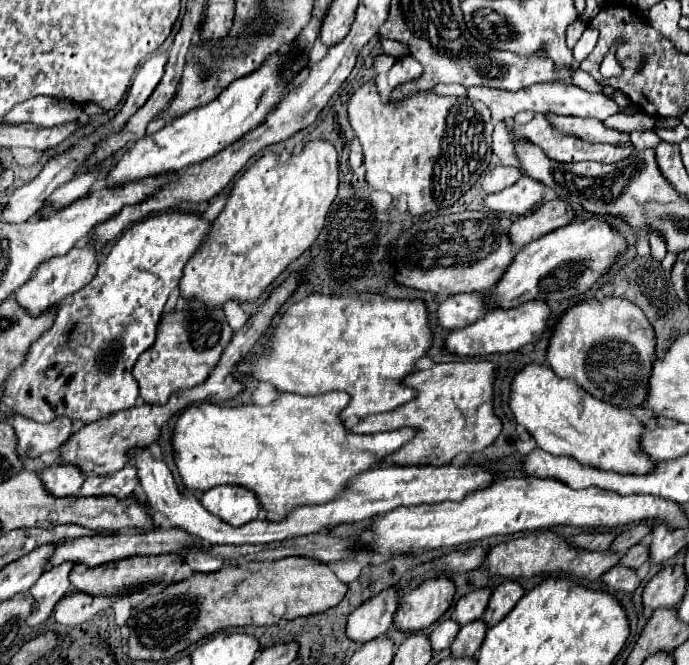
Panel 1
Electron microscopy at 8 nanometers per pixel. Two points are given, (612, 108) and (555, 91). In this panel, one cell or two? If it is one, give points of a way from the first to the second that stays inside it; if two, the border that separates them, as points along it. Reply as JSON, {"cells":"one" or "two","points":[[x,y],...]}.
{"cells":"one","points":[[583,107]]}

